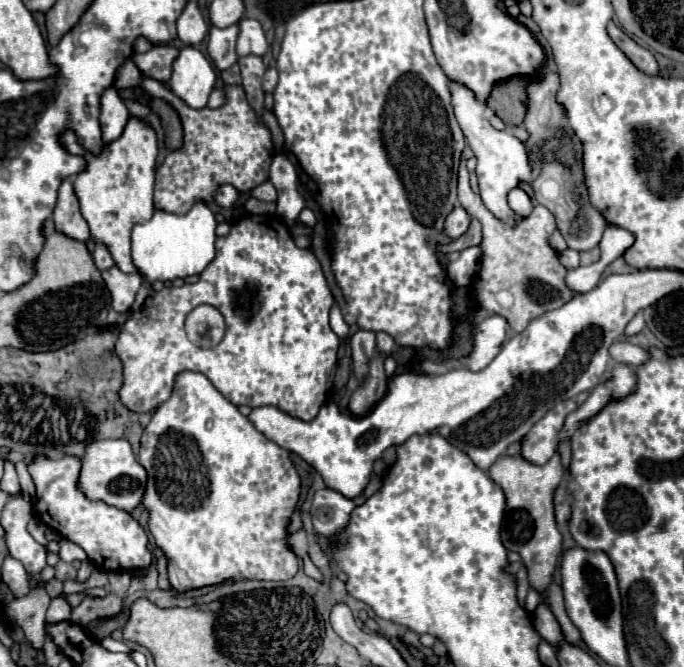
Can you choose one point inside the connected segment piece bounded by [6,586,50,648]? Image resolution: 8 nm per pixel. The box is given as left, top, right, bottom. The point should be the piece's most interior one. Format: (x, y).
(29, 612)

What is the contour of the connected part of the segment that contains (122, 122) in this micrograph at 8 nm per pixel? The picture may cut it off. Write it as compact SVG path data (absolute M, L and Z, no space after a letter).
M108 88L102 96L102 114L100 114L104 144L110 144L122 136L128 118L130 118L130 114L128 114L122 98L118 96L116 88Z

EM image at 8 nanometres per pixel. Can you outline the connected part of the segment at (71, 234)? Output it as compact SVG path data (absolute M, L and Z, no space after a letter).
M66 178L58 190L58 200L52 218L56 230L62 232L64 236L80 242L90 242L90 230L84 230L88 228L88 222L80 214L78 198L74 194L74 186L70 178Z

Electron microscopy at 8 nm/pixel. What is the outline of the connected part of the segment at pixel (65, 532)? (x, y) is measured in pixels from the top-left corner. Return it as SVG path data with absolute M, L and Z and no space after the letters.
M38 454L34 462L28 466L36 482L36 498L34 498L34 514L60 532L70 542L82 546L88 554L88 560L94 562L104 572L116 570L140 570L152 564L152 554L148 552L148 538L146 530L124 510L108 506L100 500L90 500L78 488L78 476L82 470L82 458L78 456L64 456L60 460L48 460Z

